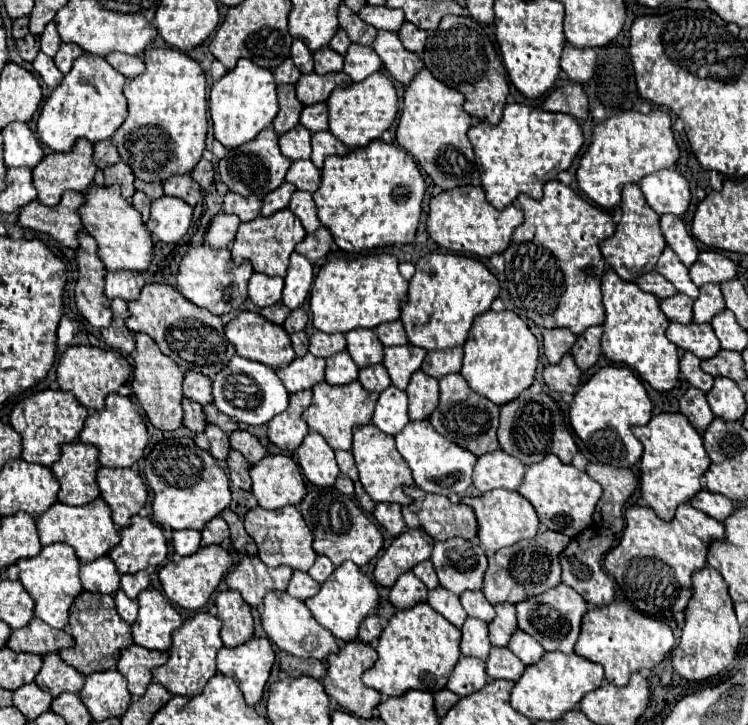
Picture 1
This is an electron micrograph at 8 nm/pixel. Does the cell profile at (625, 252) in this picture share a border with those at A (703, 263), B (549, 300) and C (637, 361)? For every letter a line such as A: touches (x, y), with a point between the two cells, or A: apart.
A: apart
B: touches (601, 251)
C: touches (620, 276)

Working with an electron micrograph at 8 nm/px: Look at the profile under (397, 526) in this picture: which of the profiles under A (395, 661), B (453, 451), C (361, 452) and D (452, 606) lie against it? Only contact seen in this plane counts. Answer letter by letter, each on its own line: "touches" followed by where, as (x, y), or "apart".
A: apart
B: apart
C: touches (390, 501)
D: apart

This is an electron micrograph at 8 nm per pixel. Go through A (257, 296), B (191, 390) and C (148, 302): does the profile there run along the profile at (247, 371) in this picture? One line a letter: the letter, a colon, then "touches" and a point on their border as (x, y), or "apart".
A: apart
B: touches (211, 390)
C: touches (224, 366)

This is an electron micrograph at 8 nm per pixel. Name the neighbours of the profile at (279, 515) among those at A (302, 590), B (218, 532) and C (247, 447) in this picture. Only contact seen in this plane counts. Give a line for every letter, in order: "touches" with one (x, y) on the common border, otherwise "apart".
A: touches (300, 570)
B: apart
C: apart

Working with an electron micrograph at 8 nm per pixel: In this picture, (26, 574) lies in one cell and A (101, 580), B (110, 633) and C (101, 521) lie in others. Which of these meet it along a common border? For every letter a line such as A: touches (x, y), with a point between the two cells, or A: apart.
A: touches (79, 577)
B: touches (69, 609)
C: touches (69, 546)

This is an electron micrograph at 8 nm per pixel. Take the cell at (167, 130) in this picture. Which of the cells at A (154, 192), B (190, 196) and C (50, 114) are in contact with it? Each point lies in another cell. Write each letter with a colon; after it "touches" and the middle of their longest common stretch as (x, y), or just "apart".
A: touches (148, 182)
B: touches (175, 175)
C: touches (126, 108)

